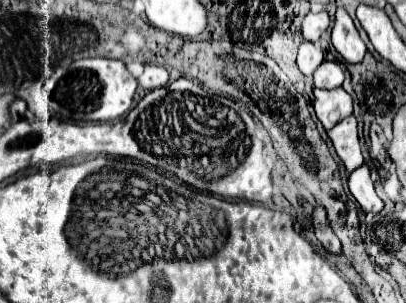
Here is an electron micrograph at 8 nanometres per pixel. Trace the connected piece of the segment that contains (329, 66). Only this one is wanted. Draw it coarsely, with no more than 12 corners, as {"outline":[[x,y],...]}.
{"outline":[[323,61],[313,73],[315,87],[335,89],[343,83],[343,69]]}

